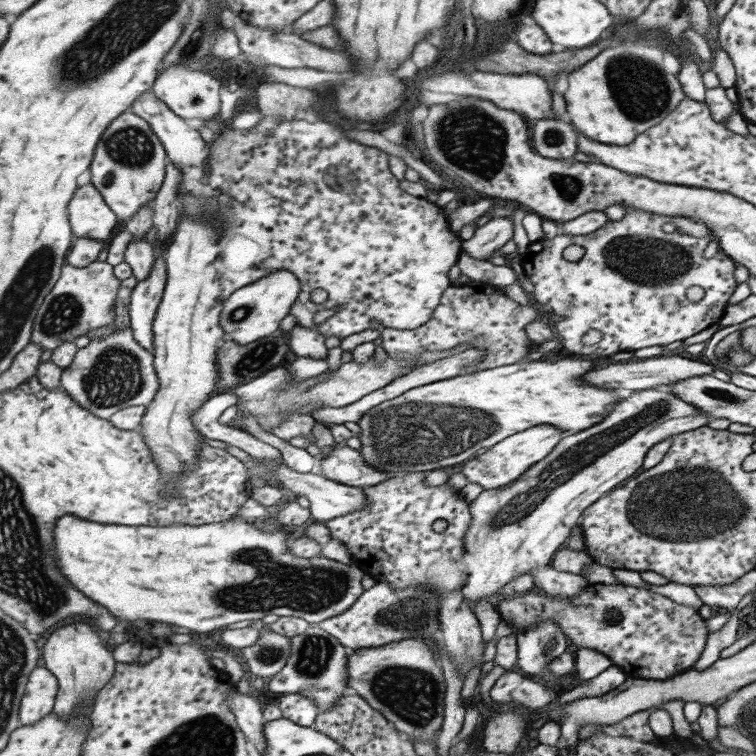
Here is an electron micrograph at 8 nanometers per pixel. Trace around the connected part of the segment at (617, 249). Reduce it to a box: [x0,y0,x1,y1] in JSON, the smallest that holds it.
[519,207,738,359]

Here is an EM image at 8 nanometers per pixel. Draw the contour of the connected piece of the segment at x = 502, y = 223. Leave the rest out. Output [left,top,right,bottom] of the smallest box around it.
[460,216,513,261]

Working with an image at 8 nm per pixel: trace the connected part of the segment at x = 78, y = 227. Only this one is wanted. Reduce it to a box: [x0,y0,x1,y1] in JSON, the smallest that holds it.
[67,183,118,244]

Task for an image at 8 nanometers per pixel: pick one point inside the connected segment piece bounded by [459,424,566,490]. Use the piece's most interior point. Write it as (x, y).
(500, 464)

